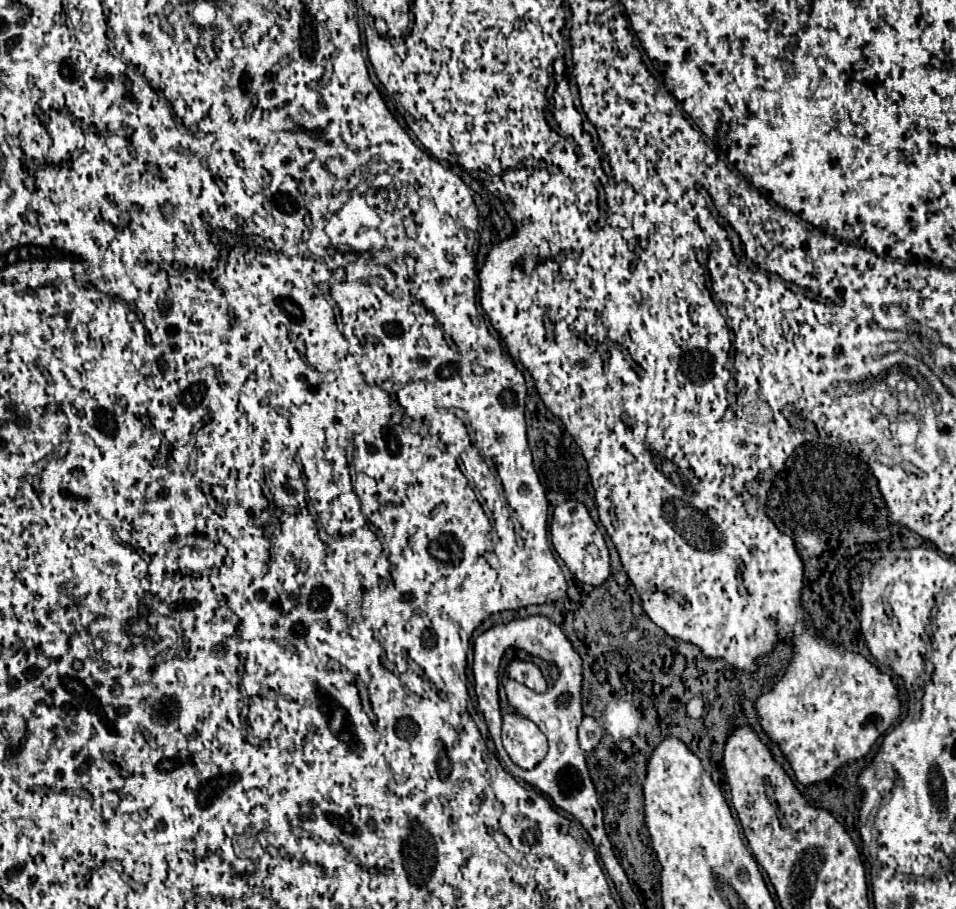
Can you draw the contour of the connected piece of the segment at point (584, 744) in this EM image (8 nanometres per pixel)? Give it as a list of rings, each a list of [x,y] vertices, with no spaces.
[[[590,716],[582,718],[582,724],[578,728],[578,740],[580,740],[580,748],[582,750],[594,750],[596,744],[600,744],[602,738],[602,728],[598,726],[598,722]]]

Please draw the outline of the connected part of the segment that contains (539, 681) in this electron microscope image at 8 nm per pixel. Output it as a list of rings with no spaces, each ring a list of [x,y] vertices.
[[[510,662],[508,664],[508,676],[524,686],[528,686],[534,692],[544,692],[546,690],[546,680],[542,676],[542,672],[538,670],[538,666],[534,666],[532,662]]]

